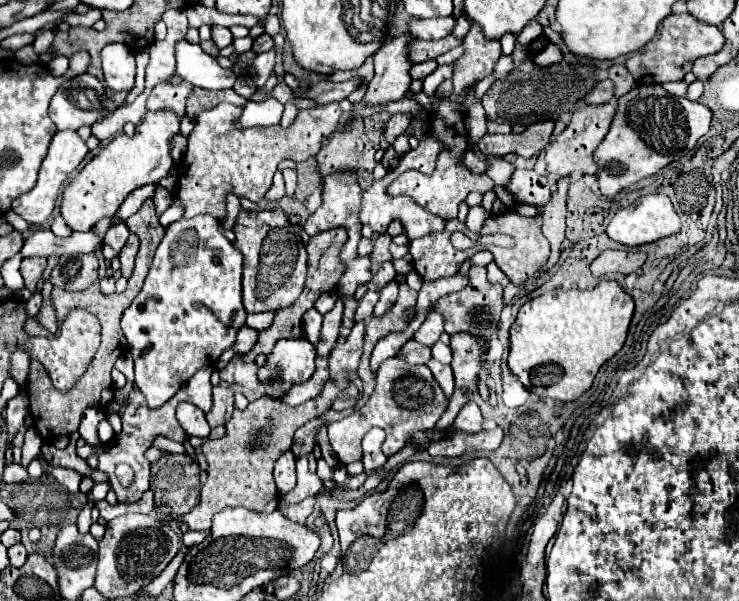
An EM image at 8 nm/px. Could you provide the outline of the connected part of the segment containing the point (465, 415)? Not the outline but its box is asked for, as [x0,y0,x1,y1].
[452,401,482,433]

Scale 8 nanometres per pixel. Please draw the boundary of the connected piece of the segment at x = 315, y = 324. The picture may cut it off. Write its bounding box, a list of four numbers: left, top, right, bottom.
[302,309,322,345]

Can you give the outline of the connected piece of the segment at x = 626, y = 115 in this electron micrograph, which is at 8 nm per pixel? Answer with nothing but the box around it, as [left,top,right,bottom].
[596,85,712,197]

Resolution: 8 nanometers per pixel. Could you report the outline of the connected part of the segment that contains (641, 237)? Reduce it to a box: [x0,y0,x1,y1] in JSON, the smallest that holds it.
[606,193,680,247]

